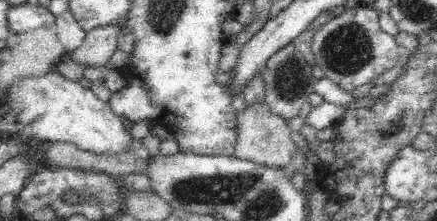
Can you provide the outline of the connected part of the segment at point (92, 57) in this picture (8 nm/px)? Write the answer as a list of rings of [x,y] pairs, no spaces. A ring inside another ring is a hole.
[[[109,23],[87,30],[83,44],[69,53],[69,57],[77,63],[93,67],[110,63],[110,58],[118,49],[118,39],[123,27],[125,27],[123,23],[121,25]]]

